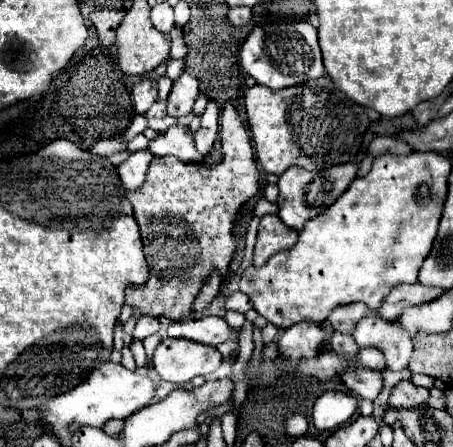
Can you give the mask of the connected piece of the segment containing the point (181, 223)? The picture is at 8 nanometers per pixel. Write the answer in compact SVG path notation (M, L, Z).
M226 103L220 115L220 141L222 141L222 161L214 167L206 167L202 163L184 163L176 157L154 157L148 167L146 181L140 189L128 191L126 197L134 207L134 217L142 233L144 253L150 267L150 279L146 285L136 289L126 289L126 305L134 309L134 317L152 315L166 317L170 321L182 321L192 313L192 303L208 275L218 271L222 277L230 273L232 255L236 251L236 243L232 237L232 227L238 219L238 211L242 205L258 193L260 171L254 161L254 149L250 133L234 109L232 103Z

